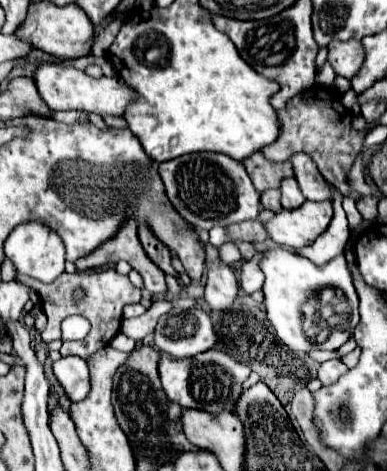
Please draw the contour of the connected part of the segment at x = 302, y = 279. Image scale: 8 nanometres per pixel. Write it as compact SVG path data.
M274 248L274 250L266 250L266 256L260 260L260 268L266 274L266 282L264 282L264 304L266 304L266 312L268 312L268 320L274 326L278 338L292 350L292 352L310 352L312 348L320 348L320 350L338 350L342 344L346 344L352 338L354 326L358 324L358 310L356 304L352 308L350 314L350 324L346 330L336 330L332 328L328 340L324 344L312 344L302 328L302 320L304 320L304 312L302 306L312 300L318 298L318 292L332 286L342 290L348 298L356 298L356 290L350 278L350 272L346 268L346 260L344 256L338 256L334 260L330 260L324 266L316 266L314 262L310 262L304 256L294 254L292 250L284 250L284 248Z

